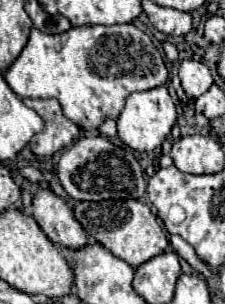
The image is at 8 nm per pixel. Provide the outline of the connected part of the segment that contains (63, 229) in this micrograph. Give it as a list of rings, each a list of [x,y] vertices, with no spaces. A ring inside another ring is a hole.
[[[45,184],[33,194],[33,218],[53,244],[61,244],[67,250],[77,250],[87,244],[85,232],[75,220],[73,210]]]

